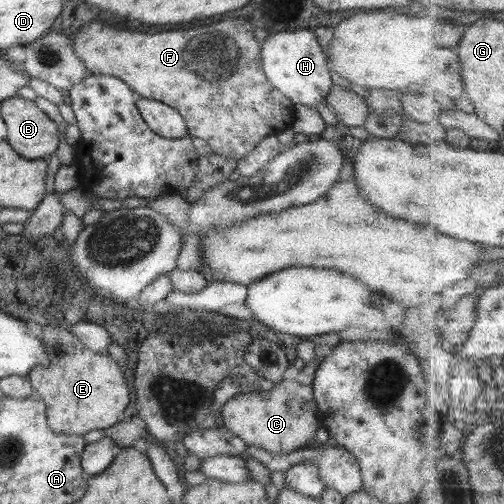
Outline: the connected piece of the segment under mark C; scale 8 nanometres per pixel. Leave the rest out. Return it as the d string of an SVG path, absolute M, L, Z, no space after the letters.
M319 352L312 363L306 364L298 373L292 391L288 391L286 386L275 384L272 389L264 392L236 394L221 410L224 428L232 431L247 445L262 448L270 454L296 452L298 455L301 449L308 446L308 442L314 440L314 434L320 425L317 404L313 398L313 382L315 372L324 358Z

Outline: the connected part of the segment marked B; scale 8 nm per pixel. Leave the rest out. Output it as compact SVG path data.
M14 96L1 102L2 118L7 126L7 141L21 156L30 160L44 159L56 153L60 144L58 124L50 119L34 101Z

